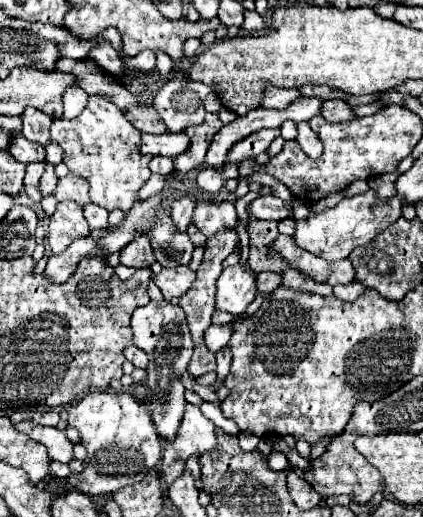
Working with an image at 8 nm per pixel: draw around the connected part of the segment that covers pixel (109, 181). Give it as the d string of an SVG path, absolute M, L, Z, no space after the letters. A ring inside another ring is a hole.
M89 96L85 110L73 120L67 120L63 116L55 118L51 124L51 140L55 140L65 150L63 162L67 164L67 168L89 182L91 202L99 204L105 210L119 208L119 210L127 212L131 208L131 204L139 200L137 190L151 178L151 170L149 170L151 156L139 154L139 150L137 150L137 144L141 142L141 132L125 118L125 114L113 102L107 102L107 98L103 98L103 96Z

